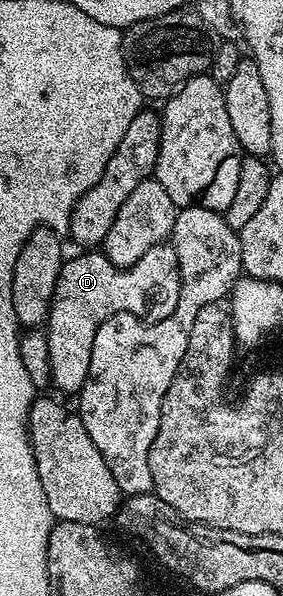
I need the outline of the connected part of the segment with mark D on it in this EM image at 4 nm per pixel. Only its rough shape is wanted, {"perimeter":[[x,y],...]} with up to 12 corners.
{"perimeter":[[176,248],[62,263],[48,319],[53,389],[77,395],[96,328],[172,316]]}

